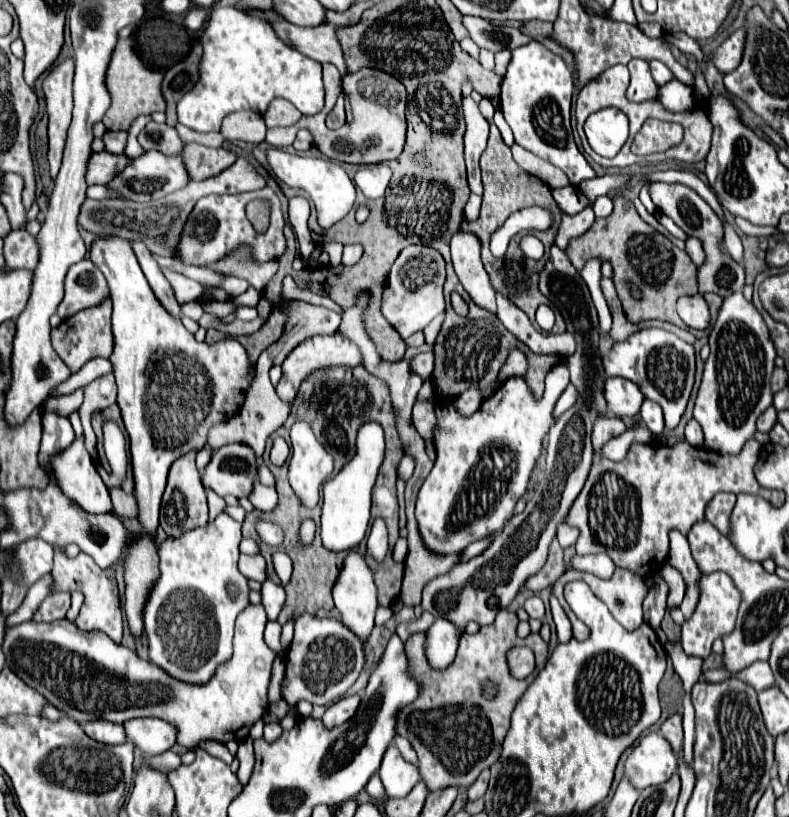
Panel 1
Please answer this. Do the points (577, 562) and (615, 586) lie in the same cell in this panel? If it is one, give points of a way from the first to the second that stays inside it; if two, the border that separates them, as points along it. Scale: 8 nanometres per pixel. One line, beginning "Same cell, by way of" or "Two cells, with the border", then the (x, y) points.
Two cells, with the border (571, 568), (574, 568), (578, 571), (593, 573), (594, 575), (601, 577), (602, 579), (609, 579), (614, 574), (616, 566)

